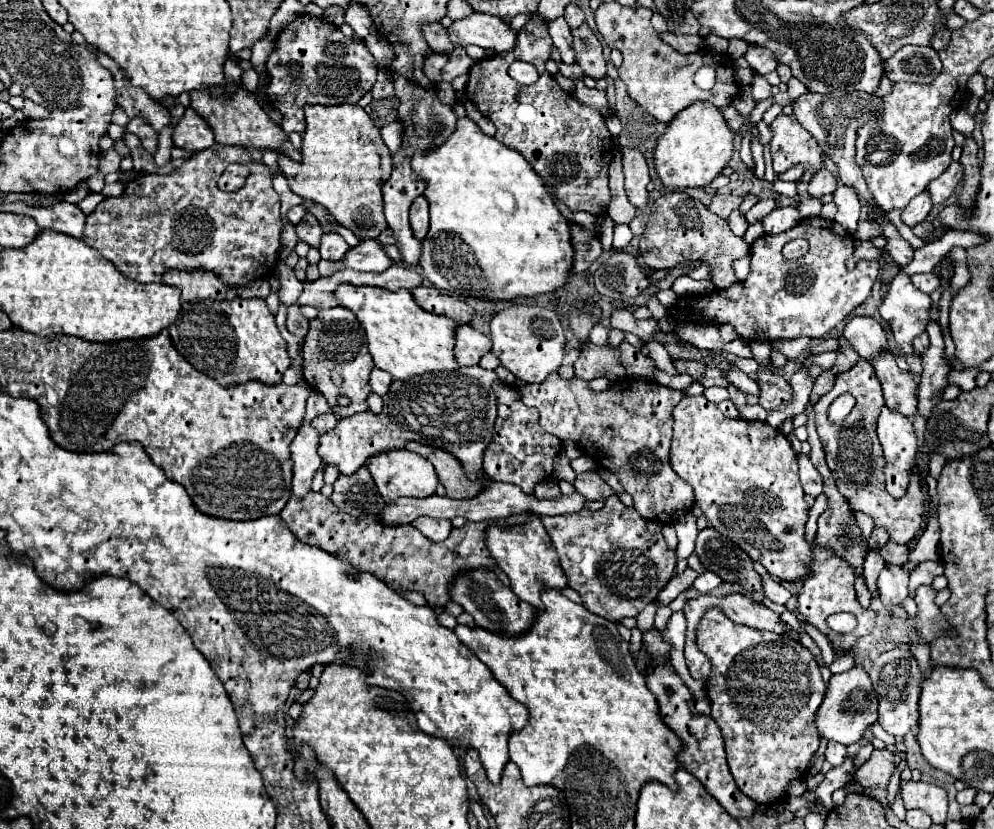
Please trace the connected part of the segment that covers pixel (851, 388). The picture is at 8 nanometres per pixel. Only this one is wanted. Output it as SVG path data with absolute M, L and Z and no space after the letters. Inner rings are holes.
M859 359L859 363L855 363L849 371L839 373L833 389L815 403L815 423L817 423L817 433L821 437L821 443L823 443L827 465L833 473L833 479L837 481L839 493L849 501L853 511L861 511L869 515L871 519L875 519L875 527L885 529L893 543L907 545L911 539L919 535L923 527L927 499L925 499L925 493L921 487L921 475L917 473L917 469L913 473L913 479L909 479L909 487L903 497L899 499L891 497L885 487L887 459L881 451L881 443L875 433L877 415L883 405L885 401L881 395L881 385L877 383L877 377L873 375L873 367L869 367L869 361ZM841 393L851 393L857 403L841 425L831 425L827 421L827 407L831 405L833 397L839 397Z

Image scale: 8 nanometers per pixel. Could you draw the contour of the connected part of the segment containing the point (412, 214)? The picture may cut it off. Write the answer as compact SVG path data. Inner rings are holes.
M419 195L413 205L411 205L411 211L409 211L409 221L411 221L411 229L413 229L413 235L417 239L423 239L427 235L427 229L429 229L429 211L427 211L427 199L423 195Z

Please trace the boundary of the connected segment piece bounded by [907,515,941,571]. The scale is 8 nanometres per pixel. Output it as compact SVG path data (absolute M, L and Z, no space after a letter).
M937 515L929 519L925 531L921 533L915 549L912 549L908 557L908 569L912 571L919 563L925 561L938 561L939 557L939 523Z

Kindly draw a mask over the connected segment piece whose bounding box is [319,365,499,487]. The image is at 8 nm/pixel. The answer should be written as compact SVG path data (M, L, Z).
M471 365L453 371L425 373L421 379L427 383L393 381L389 391L383 395L381 413L373 413L369 409L337 421L335 429L319 437L321 459L325 463L335 463L341 473L351 475L365 465L371 455L387 449L403 449L403 431L413 431L421 437L419 443L449 451L461 461L471 481L479 481L481 487L487 487L491 479L485 475L481 459L493 439L493 427L497 419L497 397L493 383L499 381L499 377L495 371Z

